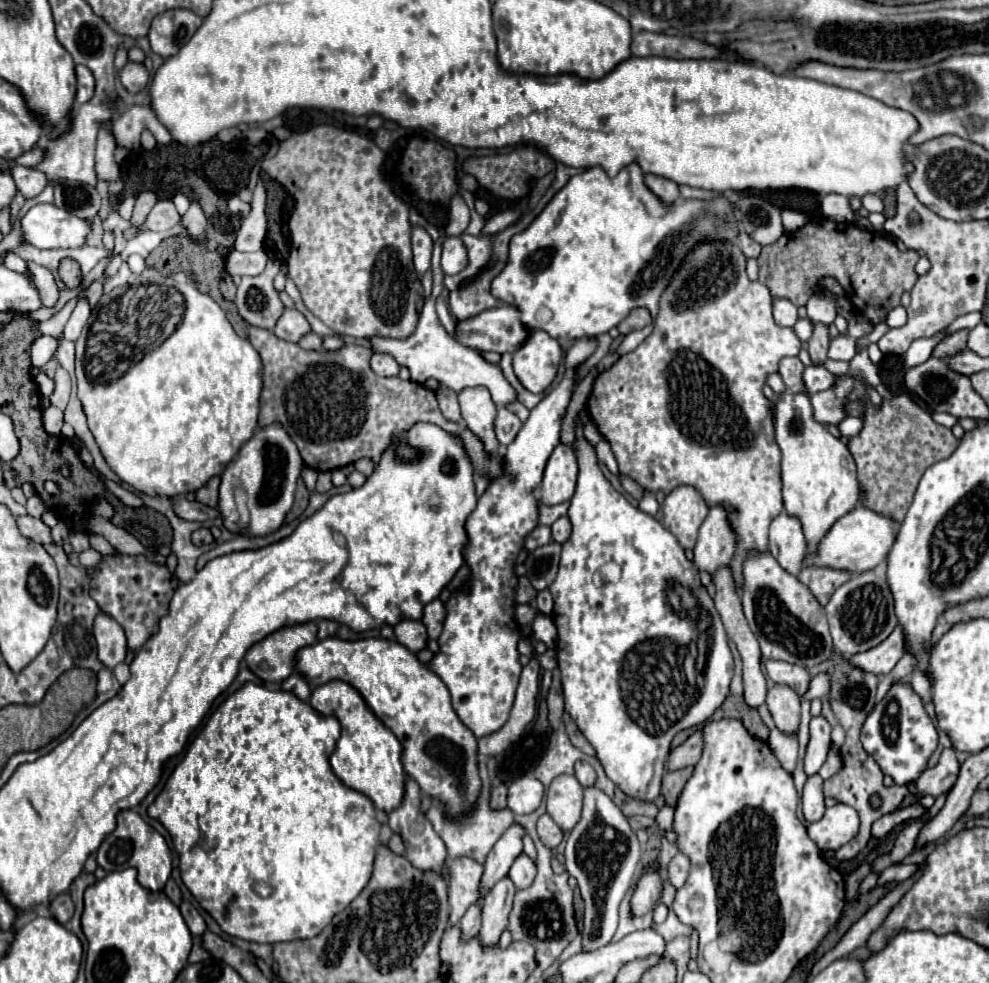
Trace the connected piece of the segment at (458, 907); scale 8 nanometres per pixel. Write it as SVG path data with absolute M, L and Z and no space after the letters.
M469 857L449 861L449 923L455 925L465 915L467 907L481 897L479 885L483 877L483 865Z

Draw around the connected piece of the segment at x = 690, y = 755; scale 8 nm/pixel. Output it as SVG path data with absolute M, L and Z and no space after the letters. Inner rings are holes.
M695 731L685 743L681 743L679 747L671 749L667 755L667 771L677 771L689 765L695 765L699 761L703 749L703 737L701 731Z

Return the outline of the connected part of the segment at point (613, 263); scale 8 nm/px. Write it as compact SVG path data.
M631 163L627 167L623 167L615 177L607 177L607 173L601 167L589 167L583 173L575 175L569 179L569 183L547 203L547 207L533 219L533 223L511 237L509 243L509 259L503 267L503 271L499 275L493 277L491 281L491 295L507 305L513 305L519 309L521 313L521 321L523 325L533 331L533 329L543 329L547 331L553 339L557 341L573 341L579 337L593 337L593 335L601 335L607 333L611 327L617 327L619 321L623 321L627 317L627 313L635 307L647 307L651 311L651 315L655 315L657 311L657 301L659 301L659 291L663 291L663 287L667 285L667 273L671 277L671 273L677 269L679 261L683 259L683 255L693 247L693 243L701 241L701 239L727 239L727 241L735 241L737 239L737 231L739 231L739 223L733 217L733 209L725 199L715 199L715 201L683 201L683 203L675 203L671 207L665 207L663 203L659 203L659 199L645 187L643 183L643 171L639 169L637 163Z

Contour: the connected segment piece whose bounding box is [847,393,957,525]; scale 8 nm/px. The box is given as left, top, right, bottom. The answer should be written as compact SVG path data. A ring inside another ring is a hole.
M903 393L893 401L883 401L881 409L873 409L873 405L867 403L863 431L847 445L857 463L857 477L863 489L861 503L901 525L923 471L933 463L947 459L947 455L955 451L957 439L951 429L935 423L929 411L921 409L909 395Z

